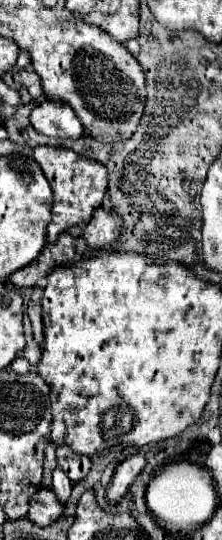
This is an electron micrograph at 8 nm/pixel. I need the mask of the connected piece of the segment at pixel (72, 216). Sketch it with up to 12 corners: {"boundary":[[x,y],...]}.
{"boundary":[[36,146],[54,192],[48,242],[92,218],[108,174],[70,148]]}

